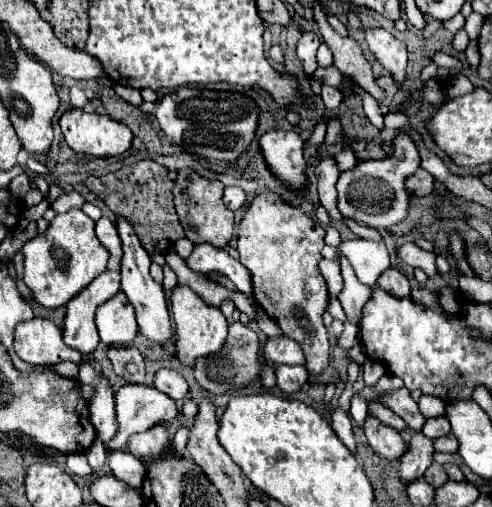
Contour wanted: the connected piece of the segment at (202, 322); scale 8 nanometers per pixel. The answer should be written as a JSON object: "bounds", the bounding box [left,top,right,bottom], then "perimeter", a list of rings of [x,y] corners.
{"bounds":[170,284,228,368],"perimeter":[[[178,284],[170,294],[170,314],[174,320],[174,354],[182,366],[192,368],[194,360],[222,350],[228,336],[228,320],[220,308],[206,304],[194,290]]]}

